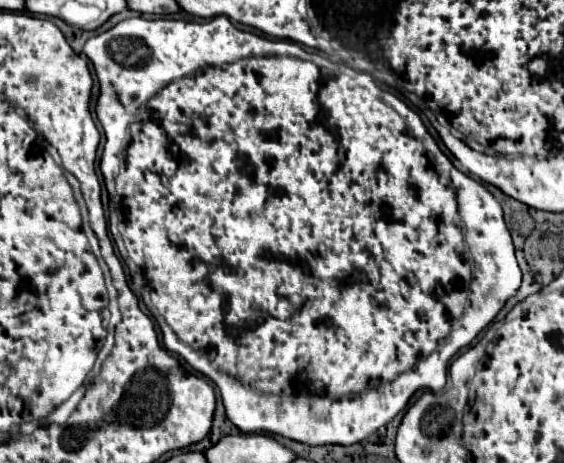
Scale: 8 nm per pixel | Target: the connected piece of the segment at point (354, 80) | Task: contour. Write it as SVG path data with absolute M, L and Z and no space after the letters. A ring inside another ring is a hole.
M142 17L124 19L110 31L88 39L84 53L92 61L100 83L96 115L106 135L100 171L110 199L108 228L111 237L130 270L131 279L135 282L139 276L145 279L144 287L148 290L143 292L150 301L150 314L162 332L165 349L180 355L196 371L216 383L226 417L240 431L268 431L270 435L282 435L308 445L358 443L390 423L418 389L442 391L447 381L448 359L470 345L500 313L504 303L516 295L522 271L514 255L514 243L504 223L500 203L478 181L460 173L442 149L438 149L434 137L420 119L420 113L391 91L382 89L372 75L352 71L324 55L306 53L298 43L266 39L242 31L234 27L228 17L216 17L206 23L176 19L148 21ZM426 141L436 147L428 147ZM486 209L500 209L500 213L486 215ZM490 219L494 219L494 227L490 225ZM464 239L468 241L474 267L478 267L478 289L472 293L468 305L464 299L470 291L468 283L472 283L468 281L468 273L464 273L468 257L456 257L458 249L466 249ZM462 309L462 325L452 329L452 337L444 337L444 321L448 321L448 313Z

